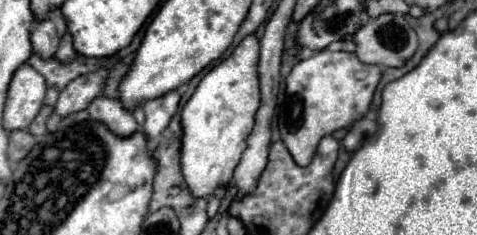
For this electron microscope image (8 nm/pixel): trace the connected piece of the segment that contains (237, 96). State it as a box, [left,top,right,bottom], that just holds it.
[181,34,261,196]

